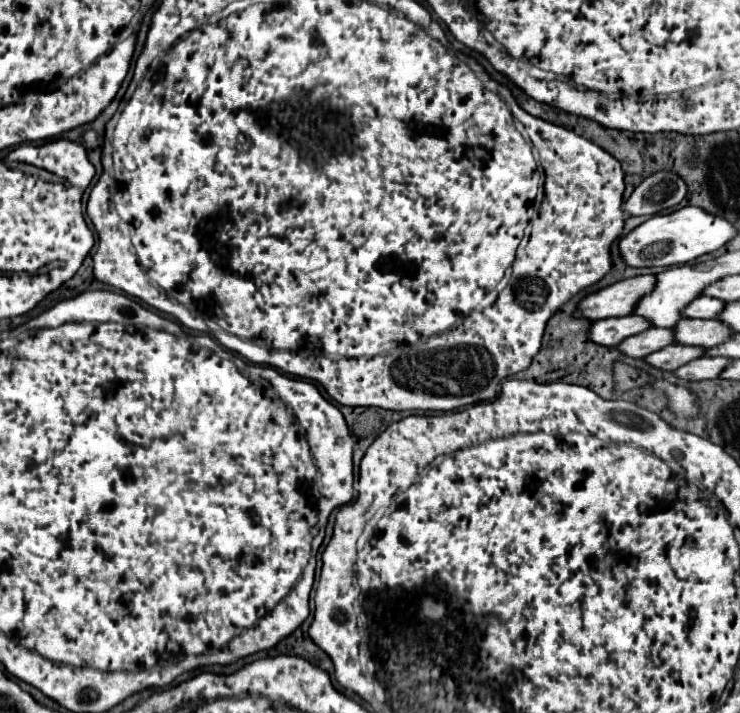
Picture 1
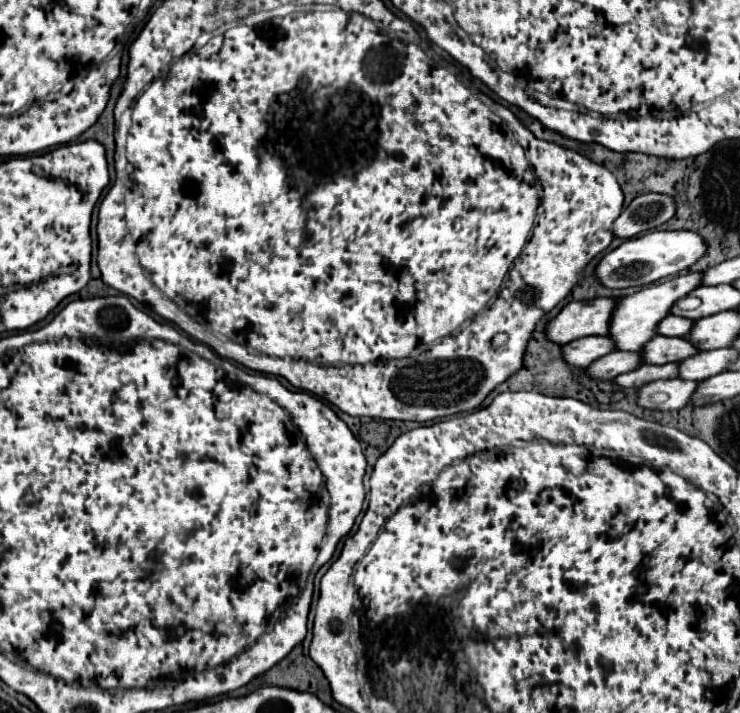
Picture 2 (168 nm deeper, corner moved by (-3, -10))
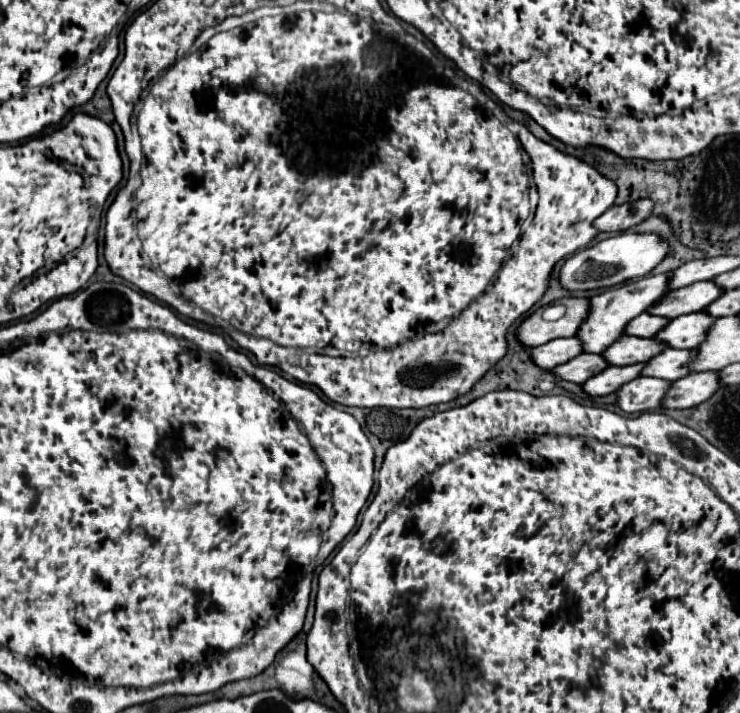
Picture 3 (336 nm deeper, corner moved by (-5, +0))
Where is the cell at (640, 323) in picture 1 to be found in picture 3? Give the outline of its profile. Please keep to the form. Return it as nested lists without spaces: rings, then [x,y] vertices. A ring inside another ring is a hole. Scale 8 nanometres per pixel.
[[[564,337],[564,339],[554,339],[540,347],[534,347],[532,361],[542,369],[554,369],[574,359],[580,353],[582,353],[582,341],[578,337]]]

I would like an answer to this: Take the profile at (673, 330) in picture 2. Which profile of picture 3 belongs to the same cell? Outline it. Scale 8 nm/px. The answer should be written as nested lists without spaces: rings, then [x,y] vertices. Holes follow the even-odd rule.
[[[642,313],[634,321],[630,321],[630,325],[626,327],[626,335],[656,337],[658,331],[662,331],[662,327],[666,327],[668,321],[670,319],[666,319],[666,317],[654,317],[650,313]]]

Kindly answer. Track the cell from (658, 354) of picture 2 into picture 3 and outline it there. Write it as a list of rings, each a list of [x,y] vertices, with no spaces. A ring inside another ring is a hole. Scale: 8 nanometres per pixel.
[[[620,337],[614,345],[610,345],[602,355],[608,359],[610,365],[632,365],[632,363],[646,363],[650,357],[656,357],[668,349],[666,343],[658,341],[656,337]]]

